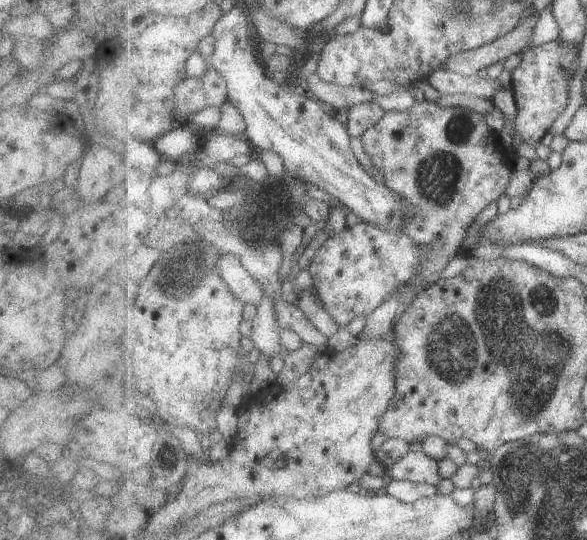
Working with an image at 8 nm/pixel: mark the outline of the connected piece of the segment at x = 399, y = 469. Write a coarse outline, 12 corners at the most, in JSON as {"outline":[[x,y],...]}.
{"outline":[[410,451],[392,468],[393,480],[434,486],[440,461]]}

